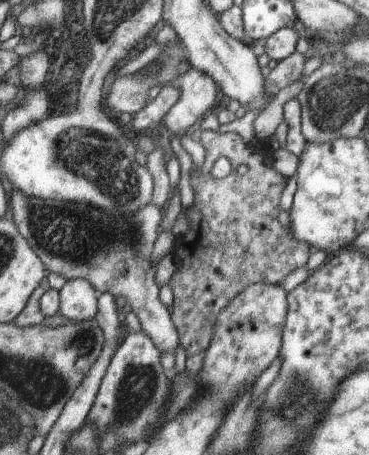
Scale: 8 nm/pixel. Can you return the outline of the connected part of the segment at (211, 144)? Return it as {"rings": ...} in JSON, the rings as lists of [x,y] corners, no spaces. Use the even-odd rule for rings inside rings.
{"rings":[[[201,131],[196,138],[204,148],[204,158],[201,166],[192,165],[190,168],[193,201],[182,213],[188,229],[184,234],[175,236],[171,254],[176,269],[167,283],[173,293],[170,319],[178,330],[186,357],[195,356],[209,345],[217,316],[227,302],[240,296],[253,284],[264,282],[281,285],[287,274],[307,262],[309,254],[308,244],[296,241],[292,237],[292,230],[287,230],[287,222],[283,222],[283,194],[287,194],[287,186],[291,186],[291,177],[279,174],[271,166],[271,146],[275,146],[275,142],[271,142],[272,137],[247,142],[243,134],[235,131],[223,134]],[[220,156],[228,158],[230,173],[222,179],[216,179],[209,171]]]}

